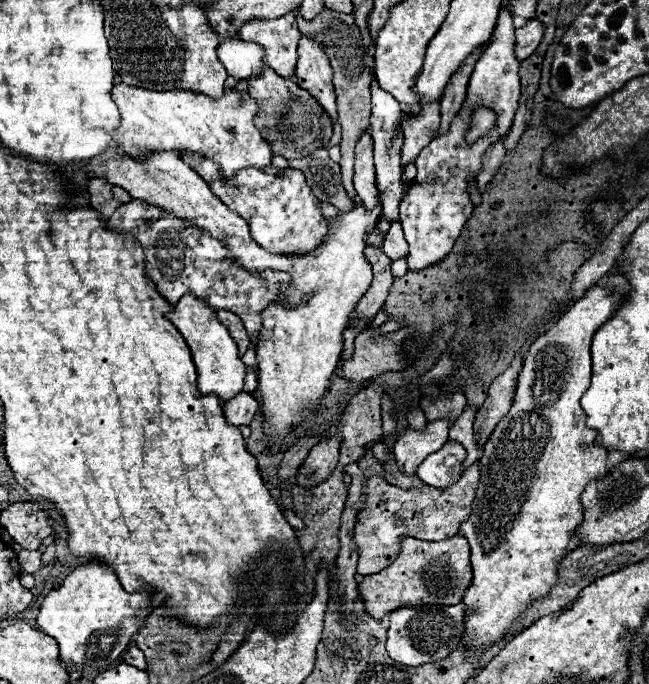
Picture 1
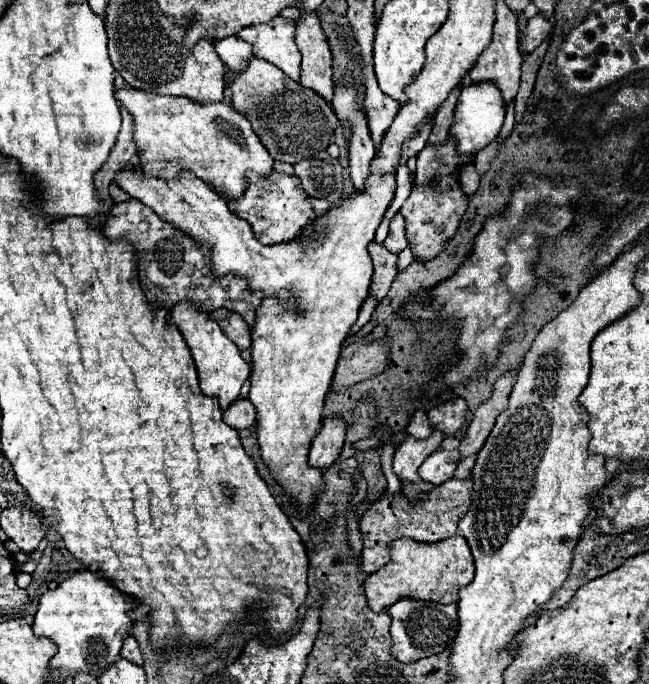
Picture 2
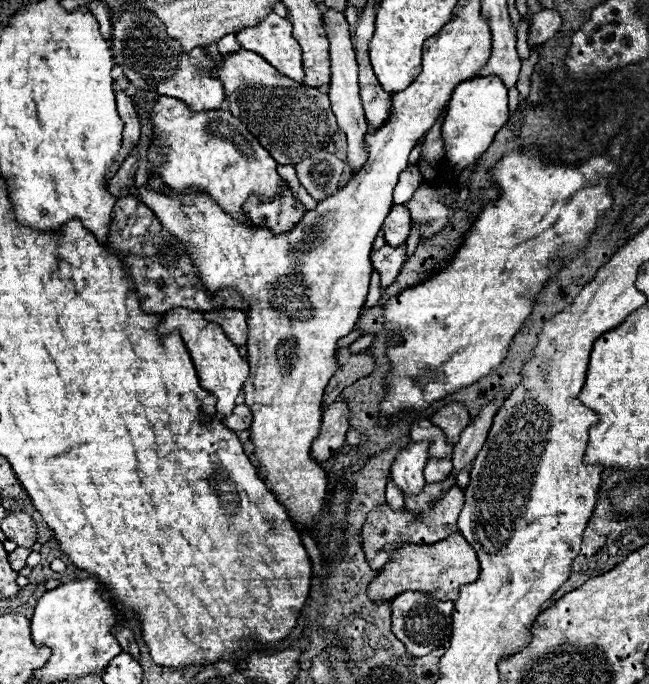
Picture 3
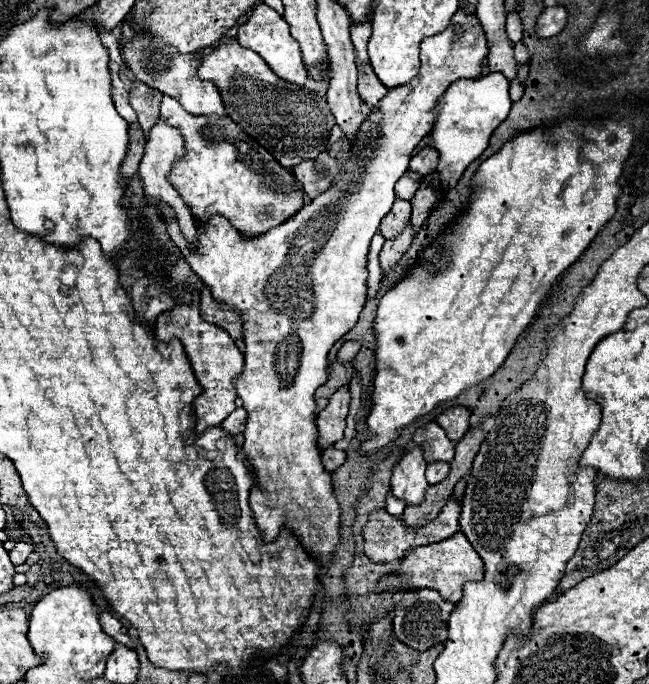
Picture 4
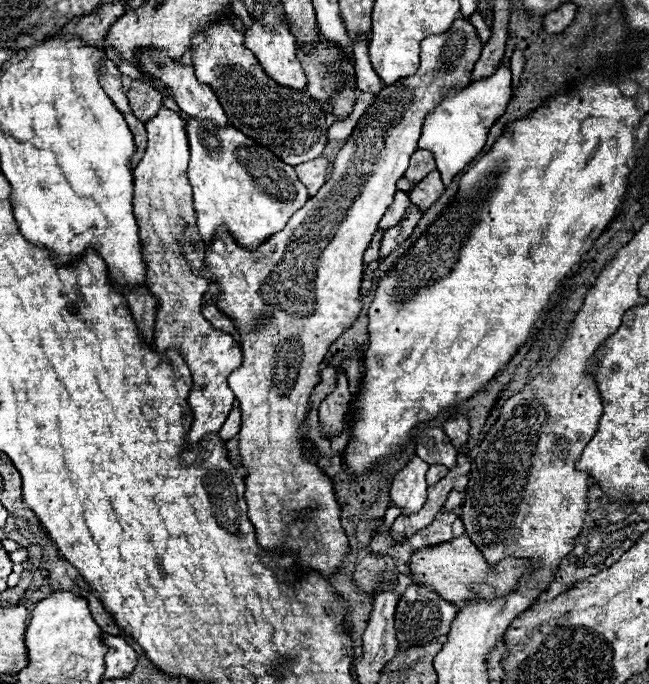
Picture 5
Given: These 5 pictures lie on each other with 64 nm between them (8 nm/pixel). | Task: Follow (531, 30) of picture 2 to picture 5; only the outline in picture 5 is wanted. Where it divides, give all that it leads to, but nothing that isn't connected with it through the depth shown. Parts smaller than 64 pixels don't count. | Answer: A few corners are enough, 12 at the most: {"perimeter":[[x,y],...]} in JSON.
{"perimeter":[[560,6],[544,18],[546,32],[562,32],[574,20],[576,6]]}

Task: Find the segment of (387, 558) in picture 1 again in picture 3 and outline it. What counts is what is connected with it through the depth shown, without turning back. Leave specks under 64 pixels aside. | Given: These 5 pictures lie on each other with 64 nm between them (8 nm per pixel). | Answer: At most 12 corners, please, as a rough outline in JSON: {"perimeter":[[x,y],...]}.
{"perimeter":[[454,484],[414,516],[388,504],[366,516],[362,546],[384,568],[400,538],[434,544],[458,532],[464,492]]}

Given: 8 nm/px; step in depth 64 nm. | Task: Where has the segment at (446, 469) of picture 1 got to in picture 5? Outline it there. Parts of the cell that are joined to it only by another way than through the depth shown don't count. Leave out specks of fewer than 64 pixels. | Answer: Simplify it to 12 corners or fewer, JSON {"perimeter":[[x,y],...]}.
{"perimeter":[[434,464],[428,468],[428,486],[448,474],[448,468]]}

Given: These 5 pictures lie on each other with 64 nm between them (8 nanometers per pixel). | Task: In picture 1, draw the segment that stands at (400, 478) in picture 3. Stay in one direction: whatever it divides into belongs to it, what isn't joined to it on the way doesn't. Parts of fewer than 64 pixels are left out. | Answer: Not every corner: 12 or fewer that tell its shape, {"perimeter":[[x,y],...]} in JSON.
{"perimeter":[[448,424],[406,428],[394,444],[398,470],[414,476],[448,442]]}

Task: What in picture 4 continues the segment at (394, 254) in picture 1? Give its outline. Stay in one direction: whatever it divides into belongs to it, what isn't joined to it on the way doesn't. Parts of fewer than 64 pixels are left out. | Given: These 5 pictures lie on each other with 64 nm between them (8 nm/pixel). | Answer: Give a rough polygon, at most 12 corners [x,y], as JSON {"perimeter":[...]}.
{"perimeter":[[396,198],[380,234],[396,236],[410,220],[410,202]]}

